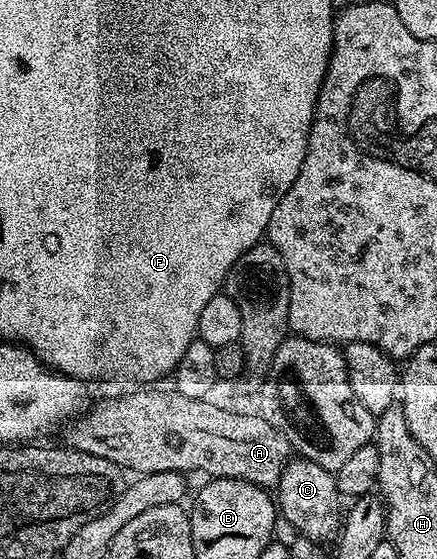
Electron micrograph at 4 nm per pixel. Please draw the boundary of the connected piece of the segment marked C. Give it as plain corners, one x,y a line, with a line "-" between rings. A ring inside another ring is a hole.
295,456
287,461
276,486
276,509
295,530
295,534
319,543
333,542
344,520
344,498
338,492
334,474
320,463
312,463
307,457
-
343,504
343,505
342,505

